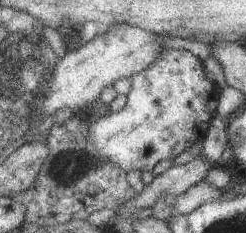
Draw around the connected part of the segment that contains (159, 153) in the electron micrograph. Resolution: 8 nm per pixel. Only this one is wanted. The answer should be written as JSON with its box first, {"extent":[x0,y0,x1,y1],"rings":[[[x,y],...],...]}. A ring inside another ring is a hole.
{"extent":[88,49,220,172],"rings":[[[164,49],[147,69],[133,74],[129,79],[131,87],[126,94],[126,104],[120,110],[92,119],[88,129],[89,139],[106,161],[125,172],[132,169],[151,171],[160,160],[174,159],[202,138],[210,118],[216,113],[220,90],[204,75],[202,60],[184,49]]]}

